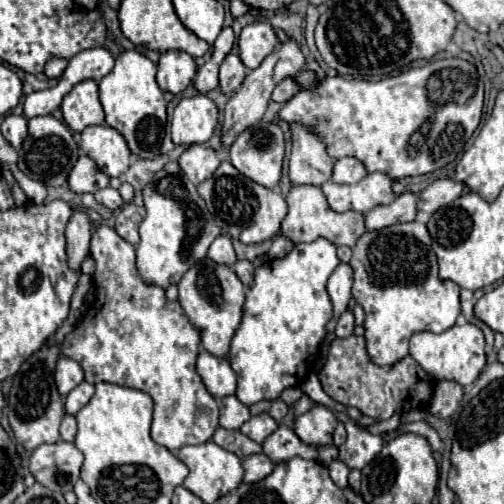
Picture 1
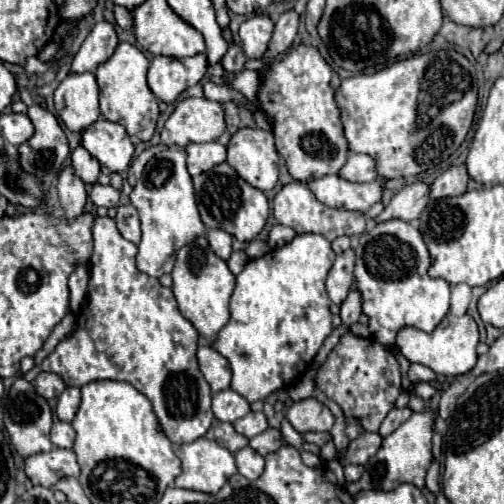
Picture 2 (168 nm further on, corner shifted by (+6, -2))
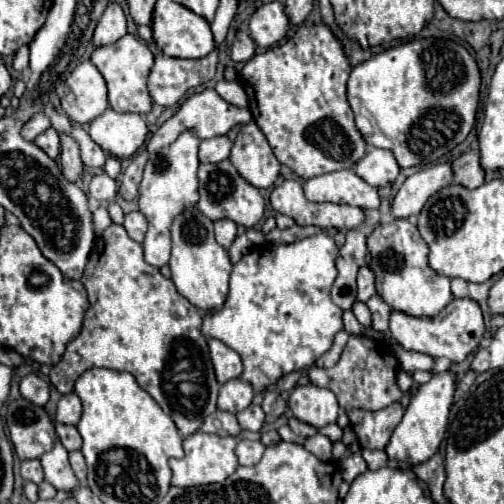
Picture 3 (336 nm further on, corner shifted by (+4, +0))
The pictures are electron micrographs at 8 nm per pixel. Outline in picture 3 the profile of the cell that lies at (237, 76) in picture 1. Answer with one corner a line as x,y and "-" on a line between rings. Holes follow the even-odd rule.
238,30
238,32
236,32
236,40
234,40
232,46
230,46
230,56
232,56
232,60
234,60
234,62
248,62
248,60
254,56
254,52
256,52
256,44
254,44
254,40
250,38
250,34

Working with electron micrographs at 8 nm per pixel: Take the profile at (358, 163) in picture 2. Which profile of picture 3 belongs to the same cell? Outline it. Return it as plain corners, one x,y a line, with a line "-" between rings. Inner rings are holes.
372,148
358,164
356,164
356,174
364,178
368,184
382,188
394,184
394,180
400,174
400,166
390,150
380,150

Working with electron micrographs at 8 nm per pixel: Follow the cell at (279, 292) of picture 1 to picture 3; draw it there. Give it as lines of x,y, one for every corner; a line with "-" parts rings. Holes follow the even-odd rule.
324,232
314,234
314,236
308,236
308,238
302,238
302,240
296,240
296,242
292,242
292,244
266,244
266,246
254,250
254,252
248,252
246,256
242,256
240,262
234,264
232,274
230,274
230,290
228,290
228,296
226,296
222,308
216,310
216,312
206,312
206,314
204,314
202,334
204,334
206,338
218,338
218,340
222,340
226,346
230,346
232,350
236,350
236,352
240,354
242,364
244,364
244,372
242,372
240,378
246,380
246,382
250,382
256,392
264,390
268,384
276,382
278,378
282,378
282,376
288,374
288,372
314,366
314,362
316,362
324,352
330,350
330,346
332,346
332,342
334,342
334,336
342,330
342,310
340,310
340,308
332,302
332,298
330,298
330,288
332,288
332,284
334,284
334,280
336,280
336,258
338,258
338,246
336,246
334,240
332,240
328,234
324,234

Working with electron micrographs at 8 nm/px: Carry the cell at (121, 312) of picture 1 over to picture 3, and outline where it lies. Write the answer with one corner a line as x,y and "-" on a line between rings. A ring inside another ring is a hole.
110,224
96,238
96,246
86,264
82,284
86,286
90,308
86,312
80,336
68,344
62,360
52,366
48,374
50,384
60,394
70,394
76,378
92,366
130,372
138,380
138,384
158,402
158,406
174,420
176,428
184,436
194,434
202,426
204,418
216,410
216,396
220,388
208,354
206,338
200,332
202,312
178,294
170,278
164,278
156,266
150,266
144,260
142,246
126,234
124,226
118,224

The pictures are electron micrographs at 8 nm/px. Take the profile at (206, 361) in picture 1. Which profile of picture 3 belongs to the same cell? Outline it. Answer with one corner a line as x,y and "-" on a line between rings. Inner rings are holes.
212,338
208,340
210,346
210,358
214,364
214,372
220,384
238,378
242,374
242,360
238,356
238,352
234,352
232,348
228,348
224,342

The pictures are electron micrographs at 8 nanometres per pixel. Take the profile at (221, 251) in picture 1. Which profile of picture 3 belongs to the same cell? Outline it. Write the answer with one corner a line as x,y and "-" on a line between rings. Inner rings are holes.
222,218
222,220
214,222
214,228
216,228
218,244
228,248
232,244
232,240
236,238
236,224
232,220
228,220
228,218

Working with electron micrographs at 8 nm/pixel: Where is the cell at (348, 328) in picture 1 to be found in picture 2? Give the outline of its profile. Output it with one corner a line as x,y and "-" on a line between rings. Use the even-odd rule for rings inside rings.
352,290
348,294
348,298
342,302
340,306
340,318
342,318
342,326
350,328
354,322
358,322
362,314
362,308
360,308
360,294
358,290

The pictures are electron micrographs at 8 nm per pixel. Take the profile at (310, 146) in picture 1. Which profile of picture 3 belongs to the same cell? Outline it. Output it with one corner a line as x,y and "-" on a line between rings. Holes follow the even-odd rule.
322,22
298,26
292,38
276,44
274,48
268,48
266,52
256,54
240,70
240,84
248,94
248,108
258,128
268,138
276,158
304,180
326,172
354,168
356,162
366,156
366,142
356,130
354,114
346,100
346,80
350,76
350,70
352,64
344,52
342,42

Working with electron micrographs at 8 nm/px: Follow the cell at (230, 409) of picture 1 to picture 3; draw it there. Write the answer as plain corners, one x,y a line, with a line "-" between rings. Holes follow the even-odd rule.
234,378
228,380
220,386
218,392
218,408
226,410
226,412
240,412
244,408
250,406
254,398
254,388
250,382
244,382
242,378

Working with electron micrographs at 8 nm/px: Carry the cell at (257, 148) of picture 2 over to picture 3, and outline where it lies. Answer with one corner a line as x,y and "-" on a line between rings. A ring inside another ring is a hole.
252,122
252,130
240,128
230,162
236,166
240,176
256,188
270,188
280,172
280,162
256,122

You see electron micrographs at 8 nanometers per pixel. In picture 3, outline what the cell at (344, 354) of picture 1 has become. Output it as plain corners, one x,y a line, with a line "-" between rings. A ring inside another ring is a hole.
352,334
348,344
342,350
340,360
332,368
312,366
308,370
308,376
312,384
332,390
338,398
338,404
344,410
354,410
354,408
380,410
390,406
392,402
398,402
402,396
396,384
396,370
398,370
398,360
392,354
392,348
388,344

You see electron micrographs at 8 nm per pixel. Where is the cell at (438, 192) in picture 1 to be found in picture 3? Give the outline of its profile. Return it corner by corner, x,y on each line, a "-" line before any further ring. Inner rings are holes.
466,152
458,160
452,162
454,166
454,182
462,184
466,188
478,188
486,180
486,172
480,166
480,154
478,152

